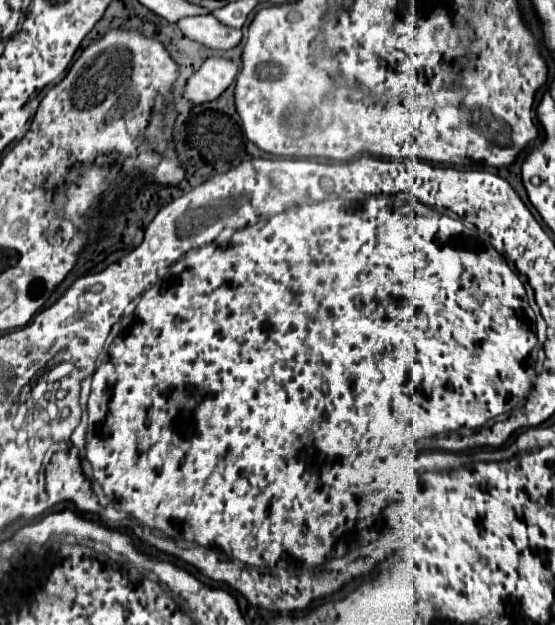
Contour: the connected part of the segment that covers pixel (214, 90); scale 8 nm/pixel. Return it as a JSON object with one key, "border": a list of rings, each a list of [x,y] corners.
{"border":[[[209,57],[199,71],[195,71],[187,81],[181,93],[189,103],[205,103],[217,99],[235,79],[237,65],[221,57]]]}

